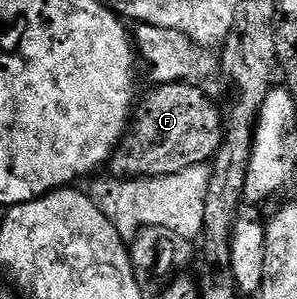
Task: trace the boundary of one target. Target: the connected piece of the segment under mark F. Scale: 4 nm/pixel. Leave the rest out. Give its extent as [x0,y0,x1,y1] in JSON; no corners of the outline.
[108,81,222,179]

